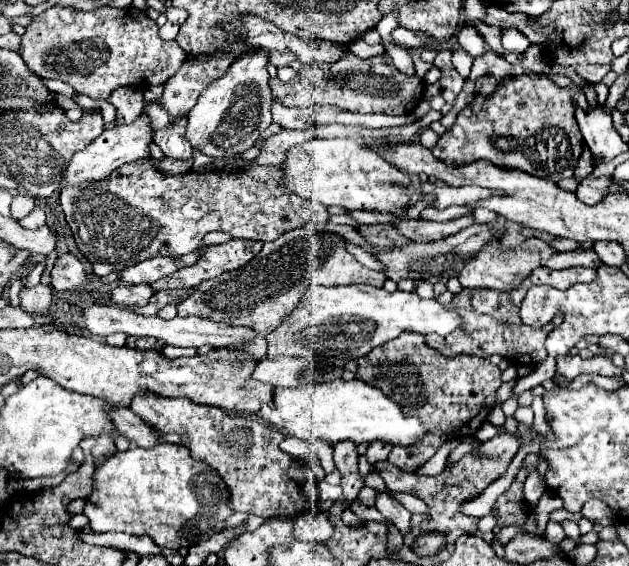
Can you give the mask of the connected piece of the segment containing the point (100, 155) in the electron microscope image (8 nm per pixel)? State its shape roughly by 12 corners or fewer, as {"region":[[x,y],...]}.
{"region":[[146,110],[72,156],[62,186],[104,180],[148,156]]}

